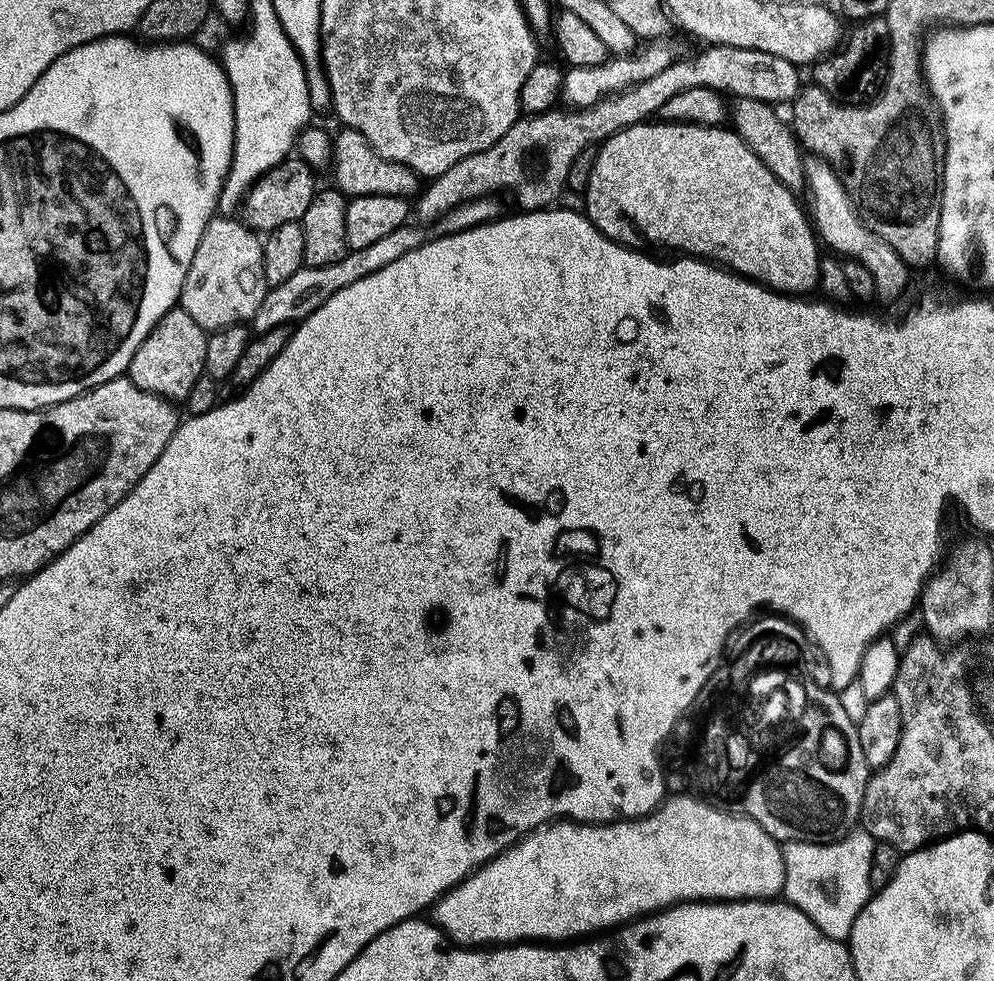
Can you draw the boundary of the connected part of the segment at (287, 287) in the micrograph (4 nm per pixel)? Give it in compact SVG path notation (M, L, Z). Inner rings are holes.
M405 226L394 230L394 234L386 234L386 238L378 238L378 242L374 242L374 246L366 246L353 251L330 266L303 267L298 270L298 274L286 278L286 282L271 285L262 298L262 306L258 306L256 311L255 331L262 333L271 328L288 326L293 322L304 320L310 314L314 314L314 310L318 310L318 306L322 306L322 302L326 302L331 296L338 294L338 290L346 290L346 286L350 286L350 282L358 282L362 278L374 274L379 268L384 268L390 262L402 258L402 254L419 248L422 243L419 232L421 229L412 227Z

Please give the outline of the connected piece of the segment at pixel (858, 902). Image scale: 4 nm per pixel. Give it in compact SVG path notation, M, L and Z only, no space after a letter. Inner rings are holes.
M853 830L832 844L807 844L793 840L781 847L784 859L783 899L794 905L822 934L844 942L861 910L873 895L870 886L870 858L874 841L869 832Z

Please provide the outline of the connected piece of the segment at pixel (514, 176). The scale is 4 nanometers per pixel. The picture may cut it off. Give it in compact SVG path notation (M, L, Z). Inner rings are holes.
M721 44L704 46L701 49L696 57L688 56L685 60L673 59L672 64L666 66L666 70L658 70L658 74L637 79L623 92L606 96L603 100L599 100L597 104L576 106L568 110L572 112L553 110L537 116L521 115L510 126L510 130L506 130L506 134L502 134L502 138L498 138L498 142L494 142L494 146L490 146L478 154L470 154L466 158L454 162L454 166L450 166L450 170L446 170L442 175L431 177L427 181L428 189L425 192L423 189L415 197L415 219L417 216L421 220L421 222L419 221L421 225L435 225L445 212L454 210L454 206L462 206L471 200L492 198L500 194L496 192L504 191L516 192L516 200L521 204L521 209L547 209L549 206L555 205L559 201L556 199L563 192L566 192L570 166L574 162L574 158L578 158L578 154L582 154L582 150L599 145L624 128L651 121L660 112L662 106L666 102L670 102L670 98L674 98L674 94L682 94L682 90L713 88L714 91L721 94L733 92L734 97L741 100L760 100L764 104L773 106L782 101L795 100L797 92L802 87L800 76L796 73L799 72L797 65L786 62L786 58L778 58L774 54L766 54L762 50L727 48Z

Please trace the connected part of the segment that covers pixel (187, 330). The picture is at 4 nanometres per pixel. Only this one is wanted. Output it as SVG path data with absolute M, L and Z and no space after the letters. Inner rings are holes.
M182 307L172 308L152 327L152 333L142 341L134 358L128 364L127 377L147 392L153 392L173 402L187 401L194 382L205 375L206 342L209 333L204 331Z

